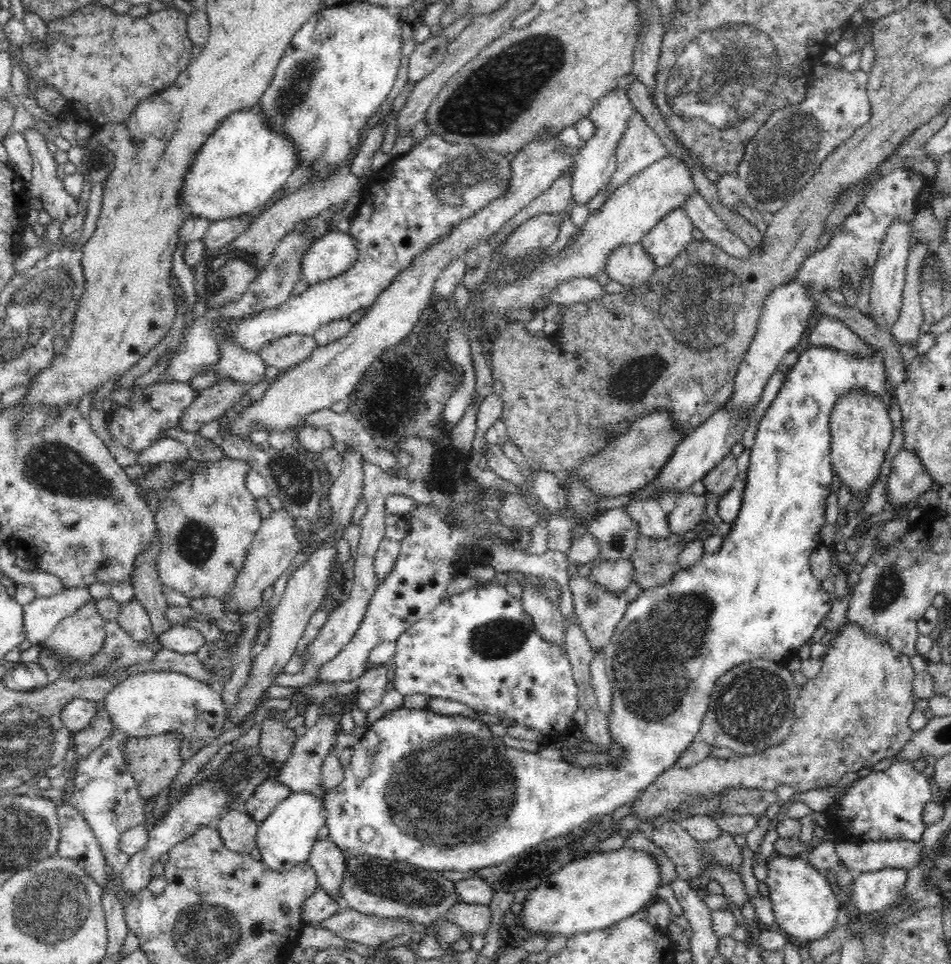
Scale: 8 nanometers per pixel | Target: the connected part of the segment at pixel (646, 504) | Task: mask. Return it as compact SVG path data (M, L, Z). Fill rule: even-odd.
M638 497L627 502L624 507L628 516L638 523L642 534L658 538L674 535L668 524L668 513L662 510L658 500Z

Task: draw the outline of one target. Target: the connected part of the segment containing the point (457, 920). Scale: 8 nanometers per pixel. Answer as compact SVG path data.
M459 901L443 917L462 928L464 935L484 936L492 924L492 910L486 904L468 904Z

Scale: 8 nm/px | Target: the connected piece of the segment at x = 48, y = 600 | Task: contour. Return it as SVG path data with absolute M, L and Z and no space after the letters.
M71 587L59 594L39 598L24 606L24 630L32 647L39 647L52 635L56 626L94 600L88 587Z

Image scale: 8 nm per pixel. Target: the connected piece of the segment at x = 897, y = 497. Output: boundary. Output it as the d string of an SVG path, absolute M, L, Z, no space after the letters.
M902 447L891 463L887 481L888 510L904 504L913 505L917 496L933 488L934 483L920 458Z

